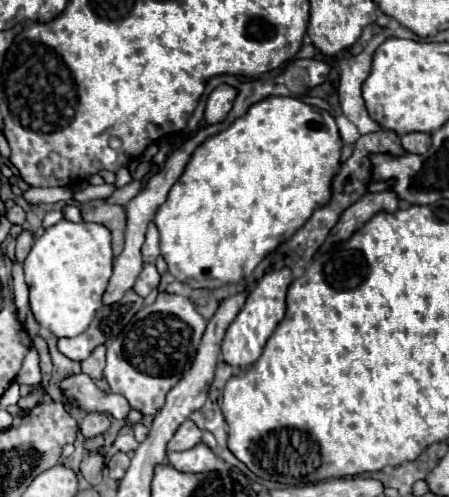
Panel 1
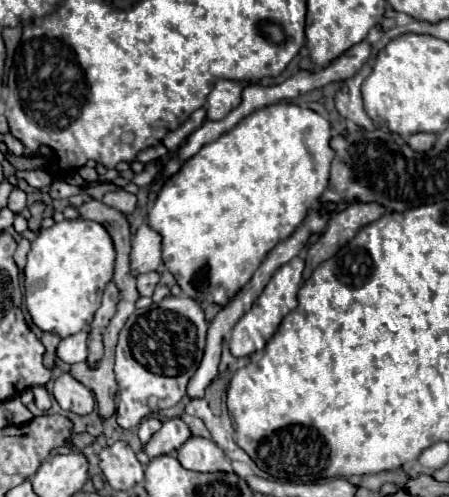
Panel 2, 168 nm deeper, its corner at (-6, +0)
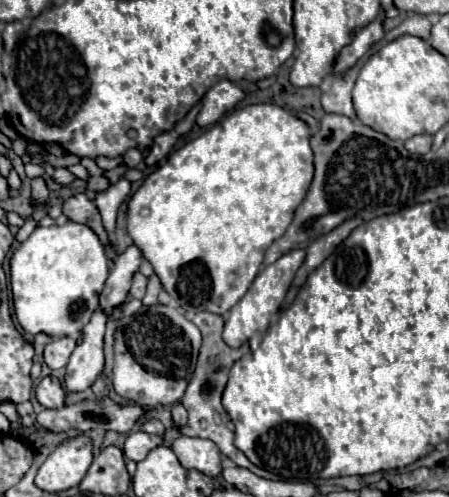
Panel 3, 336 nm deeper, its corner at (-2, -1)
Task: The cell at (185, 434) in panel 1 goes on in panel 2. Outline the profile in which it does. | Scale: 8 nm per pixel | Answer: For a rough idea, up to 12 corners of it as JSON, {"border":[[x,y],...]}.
{"border":[[171,419],[143,445],[147,457],[179,449],[191,437],[183,419]]}

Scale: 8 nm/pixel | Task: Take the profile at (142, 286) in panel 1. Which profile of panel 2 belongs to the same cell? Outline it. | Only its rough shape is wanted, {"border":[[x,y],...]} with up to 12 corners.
{"border":[[157,271],[137,277],[137,291],[151,297],[157,283]]}

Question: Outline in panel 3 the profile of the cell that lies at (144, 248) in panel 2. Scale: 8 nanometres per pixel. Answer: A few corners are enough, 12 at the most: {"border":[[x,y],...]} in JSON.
{"border":[[135,244],[115,258],[99,298],[105,312],[119,306],[139,272],[143,254]]}

